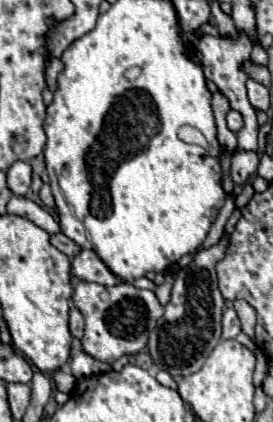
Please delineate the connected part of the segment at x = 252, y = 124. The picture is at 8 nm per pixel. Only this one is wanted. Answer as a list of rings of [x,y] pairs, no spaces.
[[[239,33],[237,39],[227,39],[227,37],[201,37],[197,49],[203,55],[203,67],[205,67],[205,77],[209,81],[213,81],[219,91],[231,101],[231,109],[239,111],[245,117],[245,127],[237,133],[237,151],[257,151],[257,117],[255,111],[247,99],[247,89],[245,89],[245,81],[247,75],[241,71],[241,63],[249,59],[249,53],[253,49],[253,41],[245,35]]]

